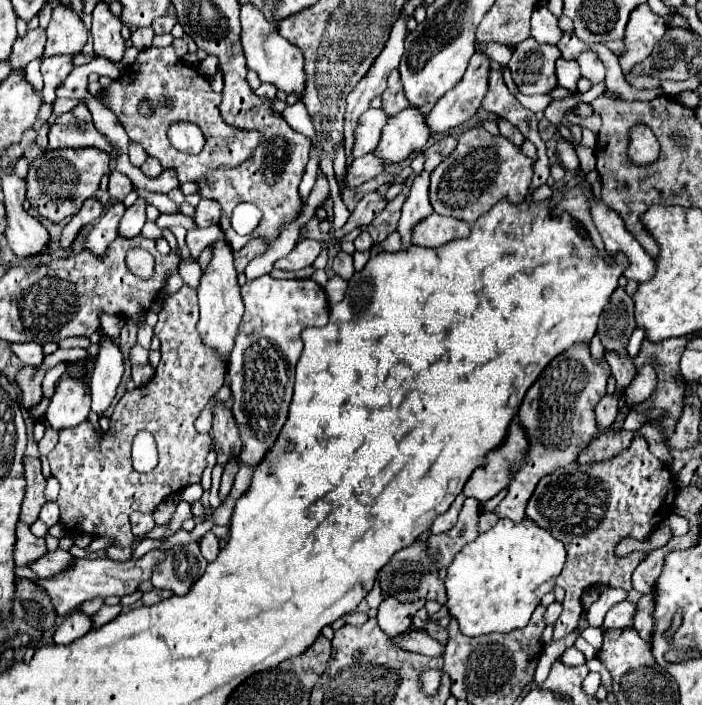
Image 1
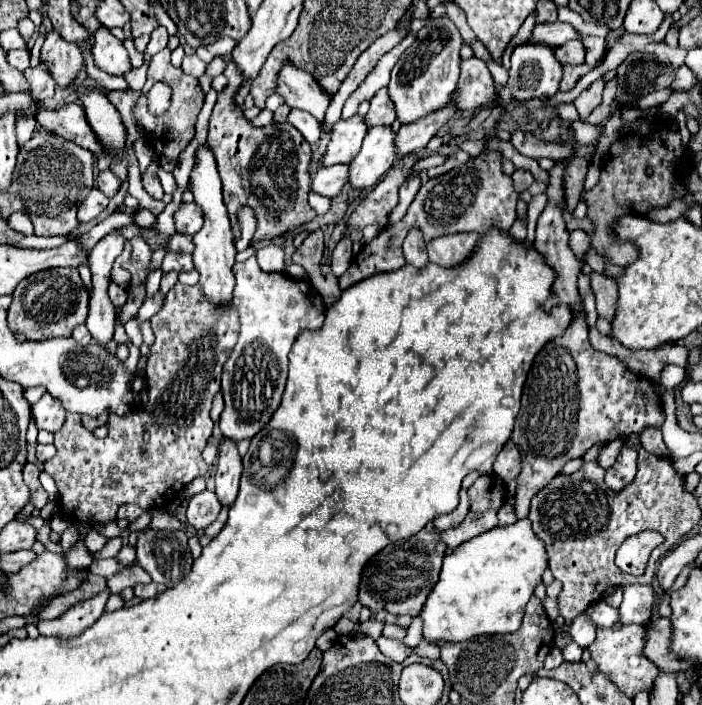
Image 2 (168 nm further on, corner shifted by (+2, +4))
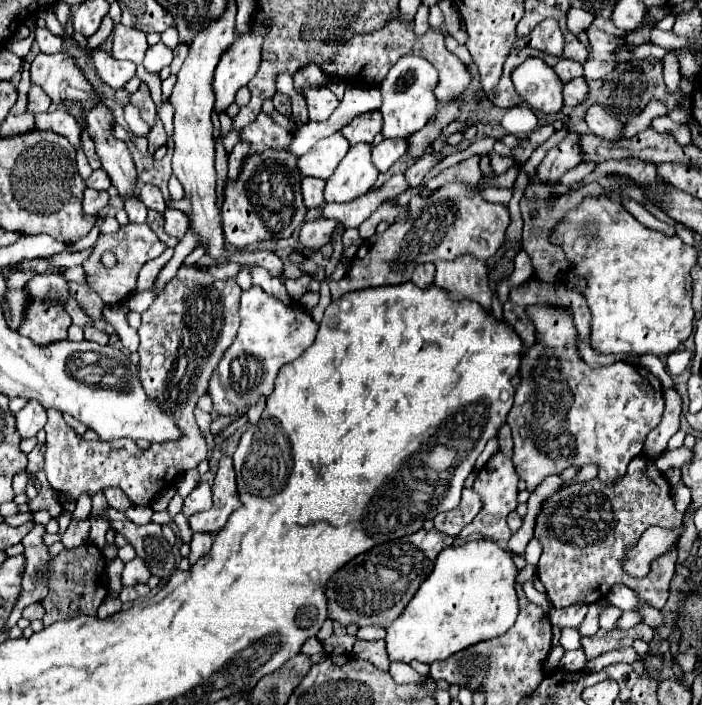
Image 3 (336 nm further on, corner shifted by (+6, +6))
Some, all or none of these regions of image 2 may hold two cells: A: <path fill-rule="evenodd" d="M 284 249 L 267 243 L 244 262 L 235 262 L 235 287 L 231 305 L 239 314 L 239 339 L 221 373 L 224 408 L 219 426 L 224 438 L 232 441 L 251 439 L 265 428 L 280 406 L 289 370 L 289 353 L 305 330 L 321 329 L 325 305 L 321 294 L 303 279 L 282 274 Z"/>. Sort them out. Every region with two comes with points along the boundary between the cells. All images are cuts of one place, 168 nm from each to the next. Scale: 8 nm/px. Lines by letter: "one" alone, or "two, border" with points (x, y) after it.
A: two, border (255, 256), (254, 258), (262, 270), (266, 272), (280, 272)

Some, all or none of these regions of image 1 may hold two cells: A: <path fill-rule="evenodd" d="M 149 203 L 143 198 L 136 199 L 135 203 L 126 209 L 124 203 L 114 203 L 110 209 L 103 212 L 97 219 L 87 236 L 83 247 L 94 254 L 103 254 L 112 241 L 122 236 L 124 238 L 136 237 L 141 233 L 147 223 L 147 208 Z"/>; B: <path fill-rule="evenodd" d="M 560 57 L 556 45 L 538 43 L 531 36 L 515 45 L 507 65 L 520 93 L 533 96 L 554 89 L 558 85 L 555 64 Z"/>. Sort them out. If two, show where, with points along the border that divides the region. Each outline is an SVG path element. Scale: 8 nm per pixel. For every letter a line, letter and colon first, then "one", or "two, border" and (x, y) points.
A: two, border (126, 209), (118, 223), (119, 235)
B: one

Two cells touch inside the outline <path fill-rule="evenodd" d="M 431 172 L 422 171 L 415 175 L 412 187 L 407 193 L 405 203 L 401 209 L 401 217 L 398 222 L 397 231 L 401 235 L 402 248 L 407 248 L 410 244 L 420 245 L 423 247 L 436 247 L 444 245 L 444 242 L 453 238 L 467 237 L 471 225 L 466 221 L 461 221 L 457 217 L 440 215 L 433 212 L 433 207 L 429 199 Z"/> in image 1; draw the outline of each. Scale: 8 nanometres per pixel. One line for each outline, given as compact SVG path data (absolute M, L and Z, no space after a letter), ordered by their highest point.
M425 170L415 175L412 187L405 198L397 227L401 235L402 248L410 246L413 226L433 212L429 199L430 177L431 172Z
M432 212L417 222L411 232L411 244L423 247L436 247L453 238L467 237L471 225L457 217Z

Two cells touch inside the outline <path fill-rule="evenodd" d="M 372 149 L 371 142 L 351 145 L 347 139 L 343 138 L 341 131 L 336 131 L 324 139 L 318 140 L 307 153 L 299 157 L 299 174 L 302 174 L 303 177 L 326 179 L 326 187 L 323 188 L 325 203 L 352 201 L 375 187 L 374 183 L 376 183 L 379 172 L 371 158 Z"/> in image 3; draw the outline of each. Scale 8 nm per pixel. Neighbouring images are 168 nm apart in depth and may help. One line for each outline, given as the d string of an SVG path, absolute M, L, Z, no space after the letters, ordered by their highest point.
M341 131L318 140L307 153L299 157L299 174L303 177L329 179L338 164L346 157L350 146L350 142L343 138Z
M371 142L351 145L346 157L334 170L323 188L325 203L345 203L374 188L378 169L371 158Z

